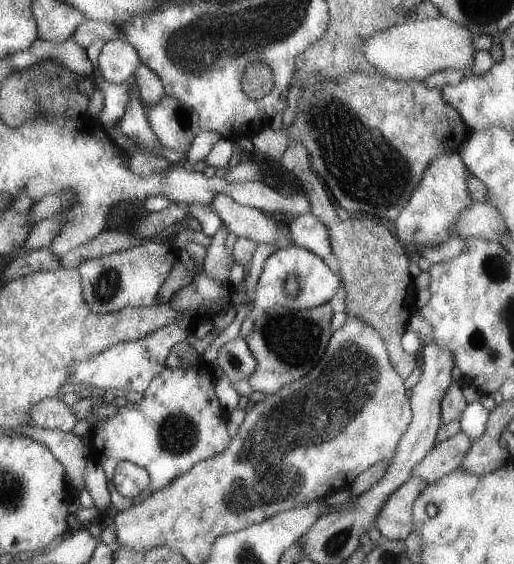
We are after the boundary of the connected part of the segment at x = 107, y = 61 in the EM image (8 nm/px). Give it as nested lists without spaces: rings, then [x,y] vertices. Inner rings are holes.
[[[122,37],[108,41],[98,56],[98,71],[109,83],[130,80],[141,63],[136,49]]]

